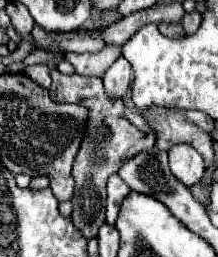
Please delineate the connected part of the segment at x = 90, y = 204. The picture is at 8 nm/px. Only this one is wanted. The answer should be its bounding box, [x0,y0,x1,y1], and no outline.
[49,63,155,237]

